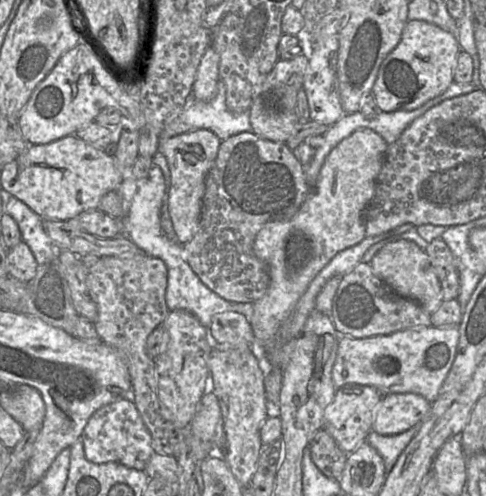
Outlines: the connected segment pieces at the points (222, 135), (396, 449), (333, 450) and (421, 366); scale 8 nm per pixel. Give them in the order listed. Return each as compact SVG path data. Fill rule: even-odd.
M222 80L217 84L217 93L208 102L189 95L181 114L160 134L162 139L180 135L196 129L208 129L222 141L240 132L251 131L249 112L234 113L226 105L226 88Z
M414 426L396 435L381 435L372 430L368 433L365 441L381 455L385 465L385 478L417 431L418 426Z
M319 429L309 442L310 456L317 468L328 478L340 480L347 455L333 437Z
M419 327L368 338L351 338L338 334L332 381L341 388L348 383L368 385L382 395L415 393L433 402L452 366L459 341L458 327Z

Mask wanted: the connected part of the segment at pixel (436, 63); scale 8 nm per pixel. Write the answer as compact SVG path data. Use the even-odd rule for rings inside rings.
M408 20L399 44L380 66L372 96L384 112L415 110L442 94L454 81L461 47L454 34L423 21Z

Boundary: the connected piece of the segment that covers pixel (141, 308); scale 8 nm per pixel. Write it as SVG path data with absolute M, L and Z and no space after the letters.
M140 252L134 257L104 256L87 266L87 287L97 304L98 316L93 323L100 339L113 347L124 359L131 377L131 400L135 404L146 428L151 435L151 445L155 453L177 457L182 450L183 429L166 419L161 412L158 399L156 368L153 358L146 352L149 334L167 317L169 310L165 301L167 287L167 268L156 257Z

